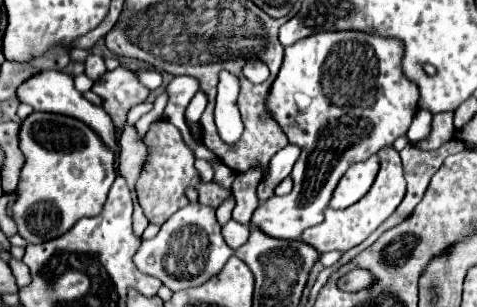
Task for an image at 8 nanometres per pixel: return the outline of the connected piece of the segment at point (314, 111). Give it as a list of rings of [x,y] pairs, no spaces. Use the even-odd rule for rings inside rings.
[[[357,30],[317,32],[285,48],[285,60],[265,98],[265,110],[279,124],[289,142],[301,148],[301,156],[291,172],[291,178],[295,182],[293,190],[283,198],[265,200],[253,212],[251,222],[255,226],[259,226],[265,234],[273,238],[297,240],[305,228],[315,226],[323,220],[323,210],[327,208],[337,182],[351,164],[367,160],[369,156],[377,154],[383,146],[391,146],[399,136],[407,134],[413,116],[417,112],[419,86],[403,74],[401,64],[403,54],[405,54],[403,40]],[[335,104],[371,104],[371,106],[355,108]]]

